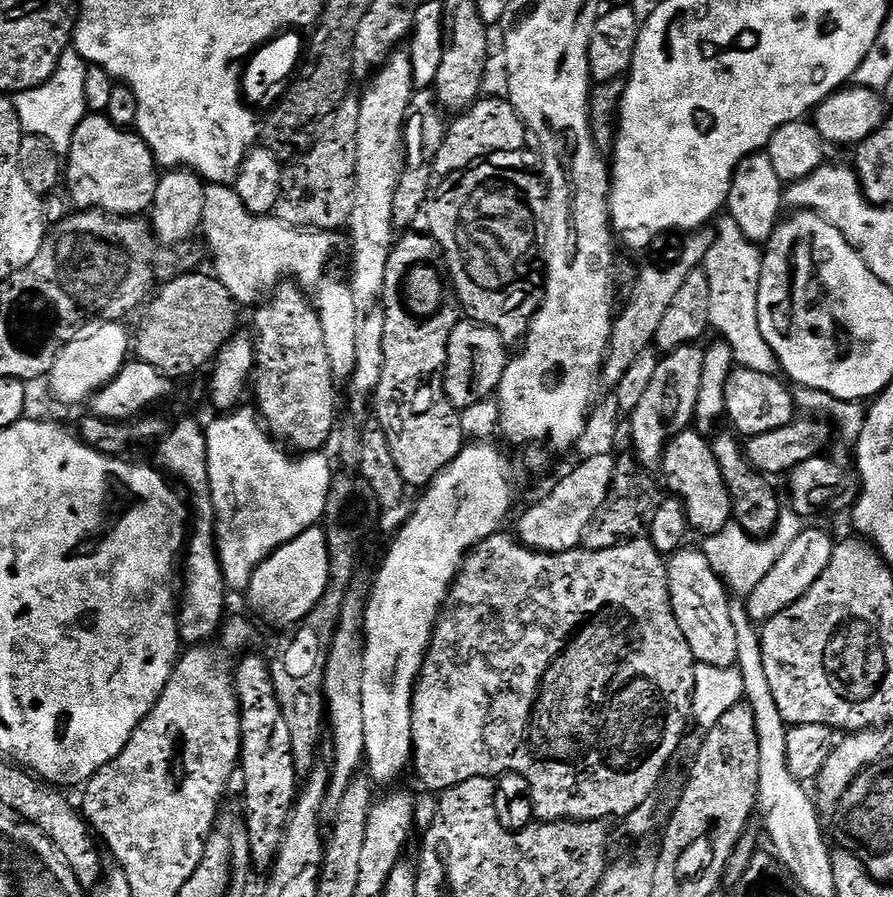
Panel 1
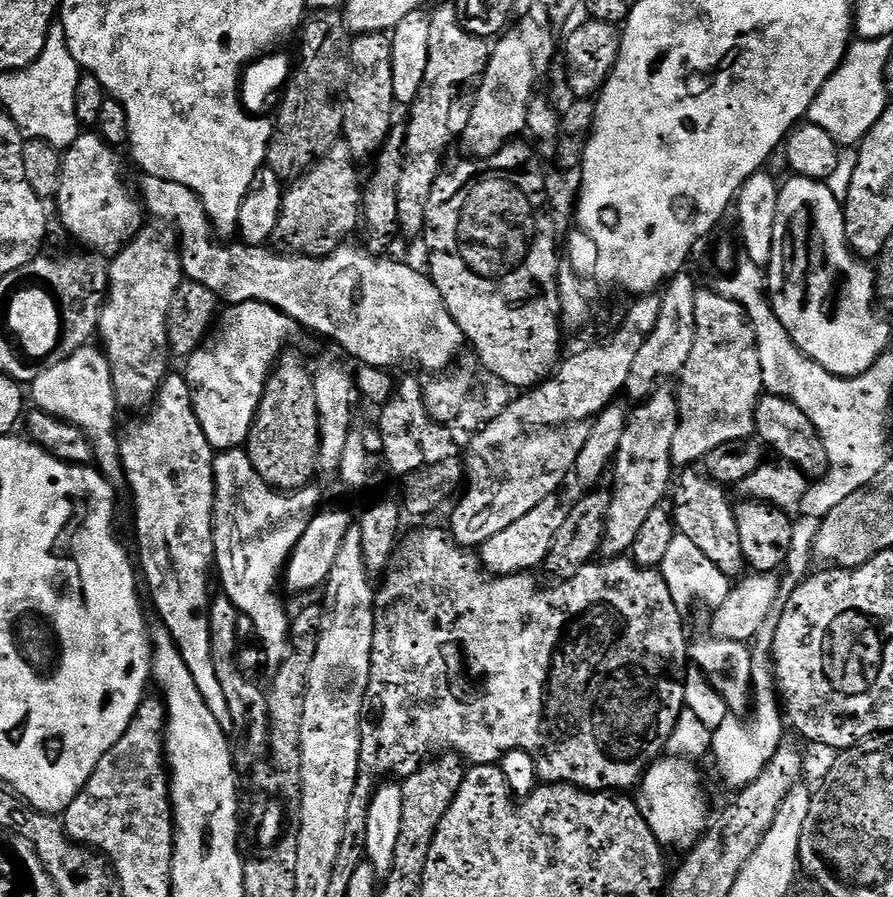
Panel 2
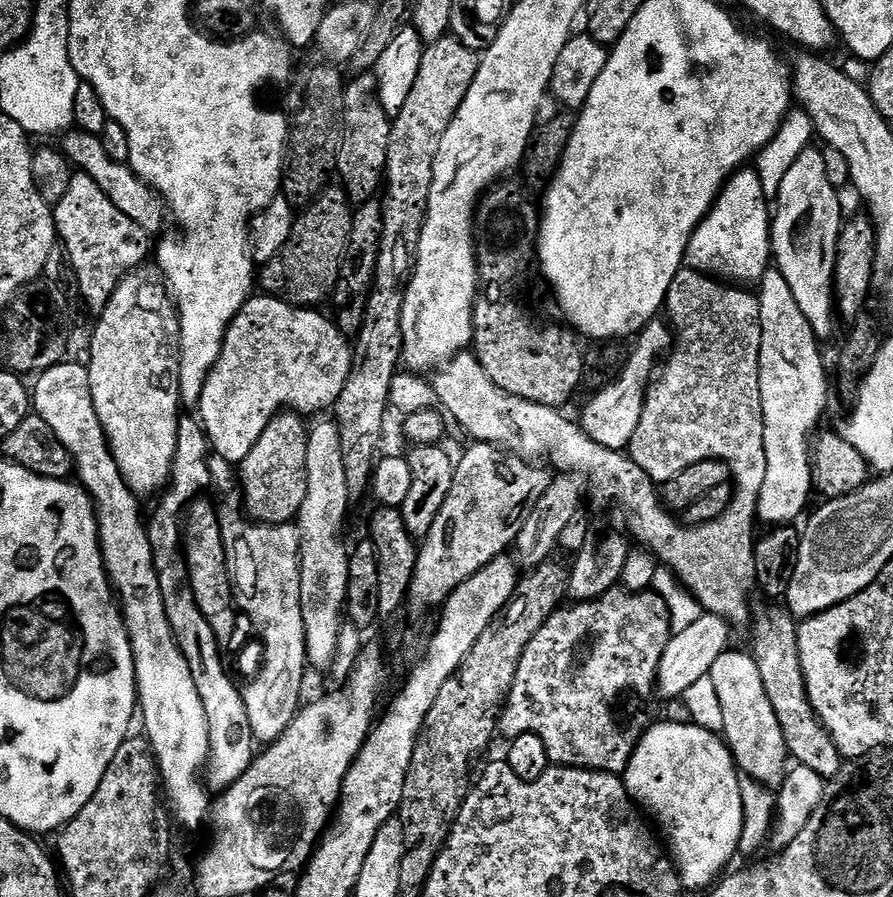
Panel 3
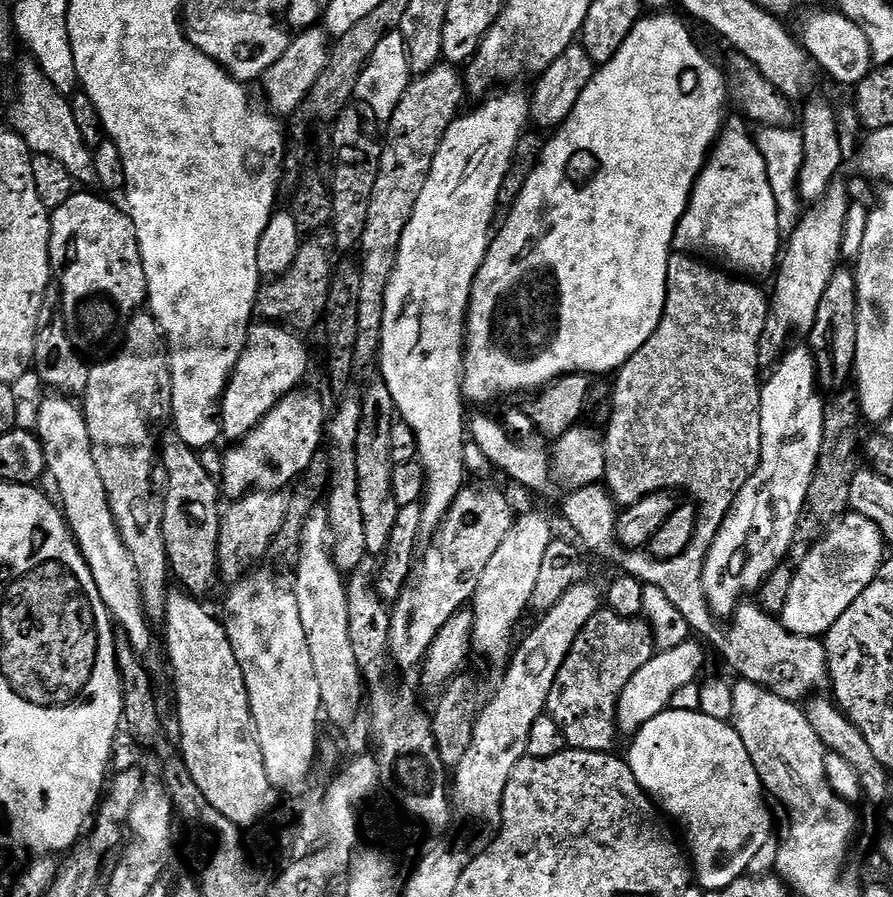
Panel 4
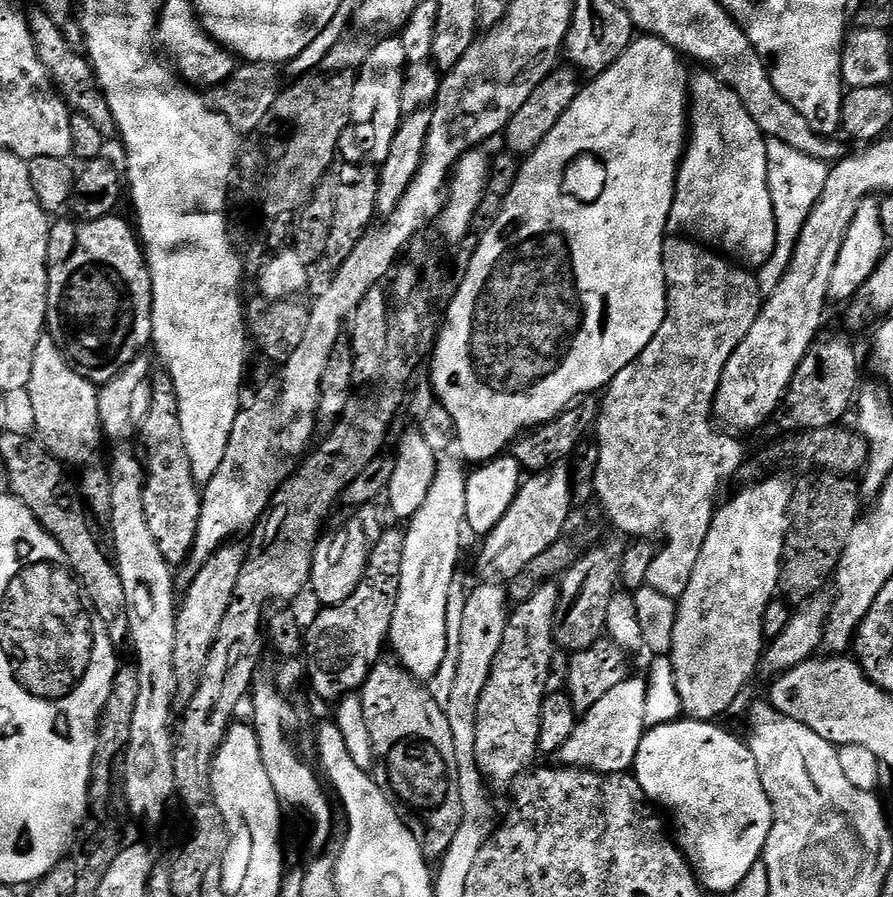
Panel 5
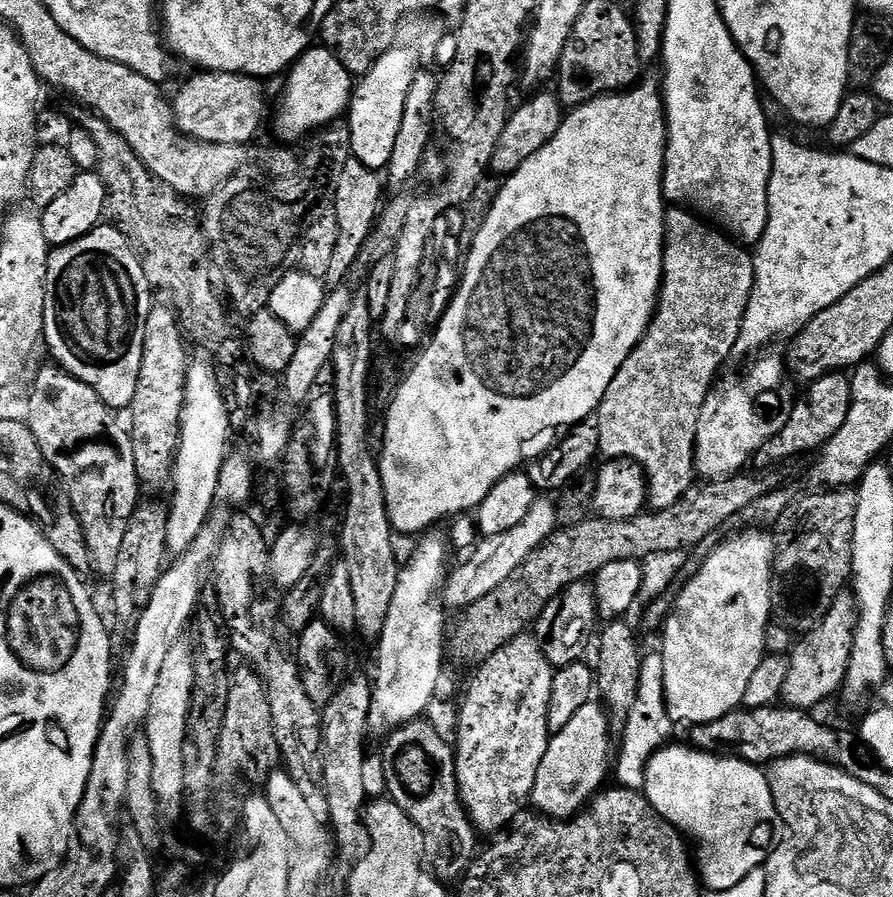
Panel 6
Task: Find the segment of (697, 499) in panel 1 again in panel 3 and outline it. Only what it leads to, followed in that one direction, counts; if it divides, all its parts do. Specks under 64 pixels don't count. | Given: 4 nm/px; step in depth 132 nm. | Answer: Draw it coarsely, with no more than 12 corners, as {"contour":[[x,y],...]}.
{"contour":[[755,605],[750,651],[788,753],[823,778],[846,760],[808,697],[797,617]]}

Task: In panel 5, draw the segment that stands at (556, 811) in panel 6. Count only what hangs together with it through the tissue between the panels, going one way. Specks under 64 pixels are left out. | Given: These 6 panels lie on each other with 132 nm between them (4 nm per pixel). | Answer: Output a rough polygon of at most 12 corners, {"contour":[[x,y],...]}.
{"contour":[[647,679],[618,682],[577,719],[559,763],[628,772]]}

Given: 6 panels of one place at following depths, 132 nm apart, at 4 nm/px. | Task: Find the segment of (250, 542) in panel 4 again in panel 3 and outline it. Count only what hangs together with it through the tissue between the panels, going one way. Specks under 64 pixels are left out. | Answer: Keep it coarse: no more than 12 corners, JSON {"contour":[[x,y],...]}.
{"contour":[[279,411],[238,465],[243,507],[287,524],[306,498],[309,425]]}

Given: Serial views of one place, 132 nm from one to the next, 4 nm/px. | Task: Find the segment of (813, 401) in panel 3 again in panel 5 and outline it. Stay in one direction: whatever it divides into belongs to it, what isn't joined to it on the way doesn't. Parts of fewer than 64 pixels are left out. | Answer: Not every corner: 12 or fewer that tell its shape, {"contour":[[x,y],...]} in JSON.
{"contour":[[791,483],[721,503],[678,597],[683,715],[712,722],[762,664]]}

